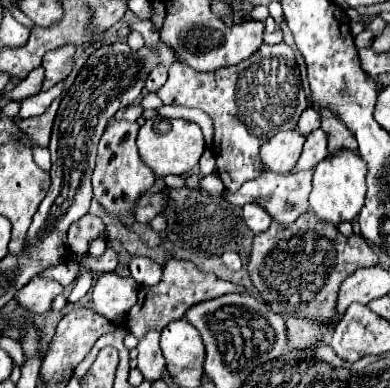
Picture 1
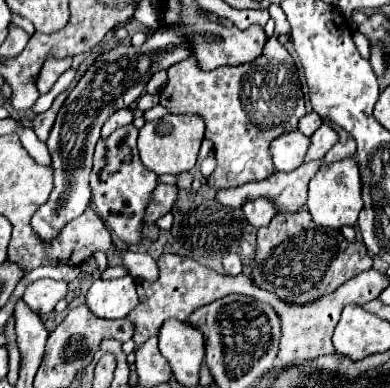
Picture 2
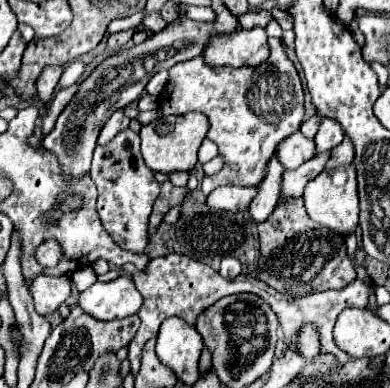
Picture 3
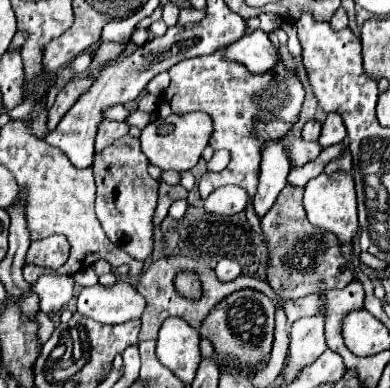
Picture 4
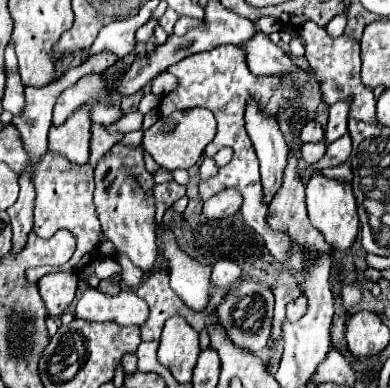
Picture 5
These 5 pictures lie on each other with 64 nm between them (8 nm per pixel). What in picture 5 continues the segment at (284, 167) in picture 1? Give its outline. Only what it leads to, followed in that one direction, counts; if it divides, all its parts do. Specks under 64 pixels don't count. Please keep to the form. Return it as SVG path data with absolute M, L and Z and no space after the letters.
M324 142L302 144L300 146L300 158L306 160L306 164L316 164L316 160L324 158L324 152L326 152L326 144Z

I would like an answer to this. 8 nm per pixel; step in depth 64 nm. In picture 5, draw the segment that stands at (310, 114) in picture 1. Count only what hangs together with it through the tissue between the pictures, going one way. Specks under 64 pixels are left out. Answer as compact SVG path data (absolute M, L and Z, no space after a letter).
M316 120L306 122L306 126L304 126L302 132L300 132L300 140L302 140L302 142L320 142L320 140L324 140L324 130L322 130L322 126L320 126Z

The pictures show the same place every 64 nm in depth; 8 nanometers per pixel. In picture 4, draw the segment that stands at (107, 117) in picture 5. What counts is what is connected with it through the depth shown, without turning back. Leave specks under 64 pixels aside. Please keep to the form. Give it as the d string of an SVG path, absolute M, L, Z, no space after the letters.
M115 105L104 111L104 120L122 121L129 115L129 111L123 105Z

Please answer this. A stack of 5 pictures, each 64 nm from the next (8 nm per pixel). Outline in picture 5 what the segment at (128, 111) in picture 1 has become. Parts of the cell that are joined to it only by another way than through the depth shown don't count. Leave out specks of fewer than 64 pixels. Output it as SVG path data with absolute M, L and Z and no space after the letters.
M94 124L92 126L92 144L90 144L90 160L88 164L92 168L96 168L96 164L100 162L100 158L122 138L122 134L108 134L104 132L102 124Z

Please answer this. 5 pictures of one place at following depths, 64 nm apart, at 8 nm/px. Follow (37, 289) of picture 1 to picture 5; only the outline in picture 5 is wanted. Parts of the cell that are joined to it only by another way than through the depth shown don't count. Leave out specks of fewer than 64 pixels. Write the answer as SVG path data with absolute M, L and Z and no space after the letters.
M54 272L46 274L38 282L40 296L48 308L48 314L52 318L66 312L66 308L72 304L78 288L78 276L74 272Z

